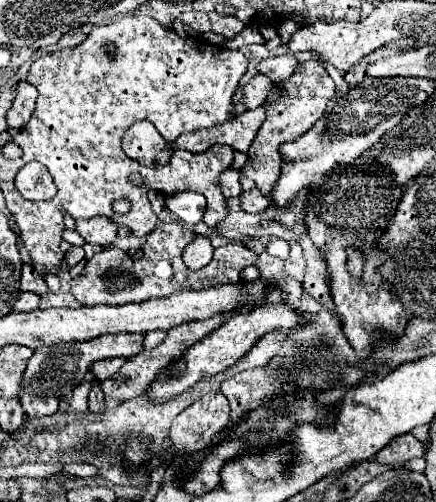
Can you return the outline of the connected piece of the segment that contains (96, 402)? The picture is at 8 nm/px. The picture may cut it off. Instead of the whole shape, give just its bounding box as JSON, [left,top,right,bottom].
[89,378,103,412]

